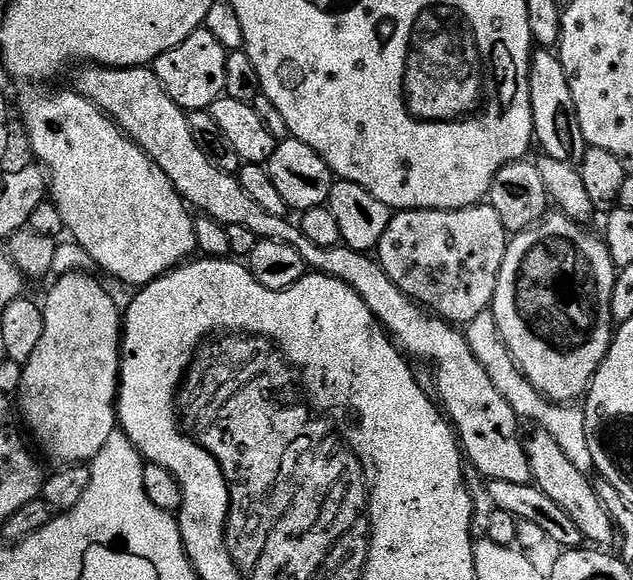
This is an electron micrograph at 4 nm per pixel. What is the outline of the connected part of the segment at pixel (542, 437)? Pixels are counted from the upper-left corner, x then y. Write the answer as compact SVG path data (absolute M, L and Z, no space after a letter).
M536 424L527 427L522 431L521 437L525 456L529 460L533 485L541 492L545 492L545 496L549 496L553 500L553 504L557 504L565 512L569 512L573 524L577 524L577 528L583 534L584 539L592 547L610 547L607 545L613 540L616 541L617 538L615 521L611 518L611 513L605 508L605 504L601 504L601 500L595 494L595 482L569 462L569 458L549 432Z

